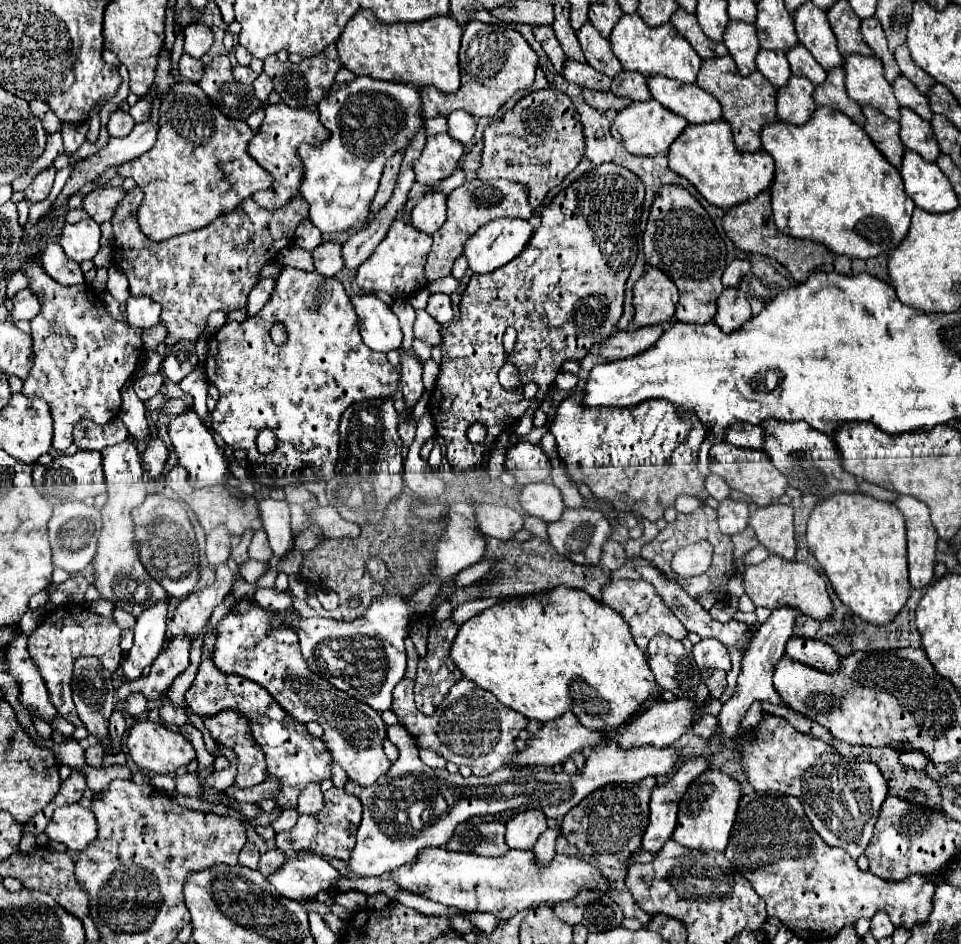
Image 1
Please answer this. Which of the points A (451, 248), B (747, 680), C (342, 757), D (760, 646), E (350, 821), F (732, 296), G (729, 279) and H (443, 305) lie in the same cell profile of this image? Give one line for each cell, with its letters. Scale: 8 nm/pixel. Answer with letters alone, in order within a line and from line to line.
A
B D
C
E
F
G
H

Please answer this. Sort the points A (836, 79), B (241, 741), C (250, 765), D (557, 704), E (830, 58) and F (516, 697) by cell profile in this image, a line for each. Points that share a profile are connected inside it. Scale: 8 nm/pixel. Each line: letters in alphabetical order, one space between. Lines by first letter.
A
B C
D F
E

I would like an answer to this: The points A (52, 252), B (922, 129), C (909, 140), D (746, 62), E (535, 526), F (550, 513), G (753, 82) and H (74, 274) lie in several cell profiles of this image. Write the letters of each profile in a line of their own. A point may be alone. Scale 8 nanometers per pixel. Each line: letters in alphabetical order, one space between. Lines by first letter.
A H
B C
D
E
F
G

